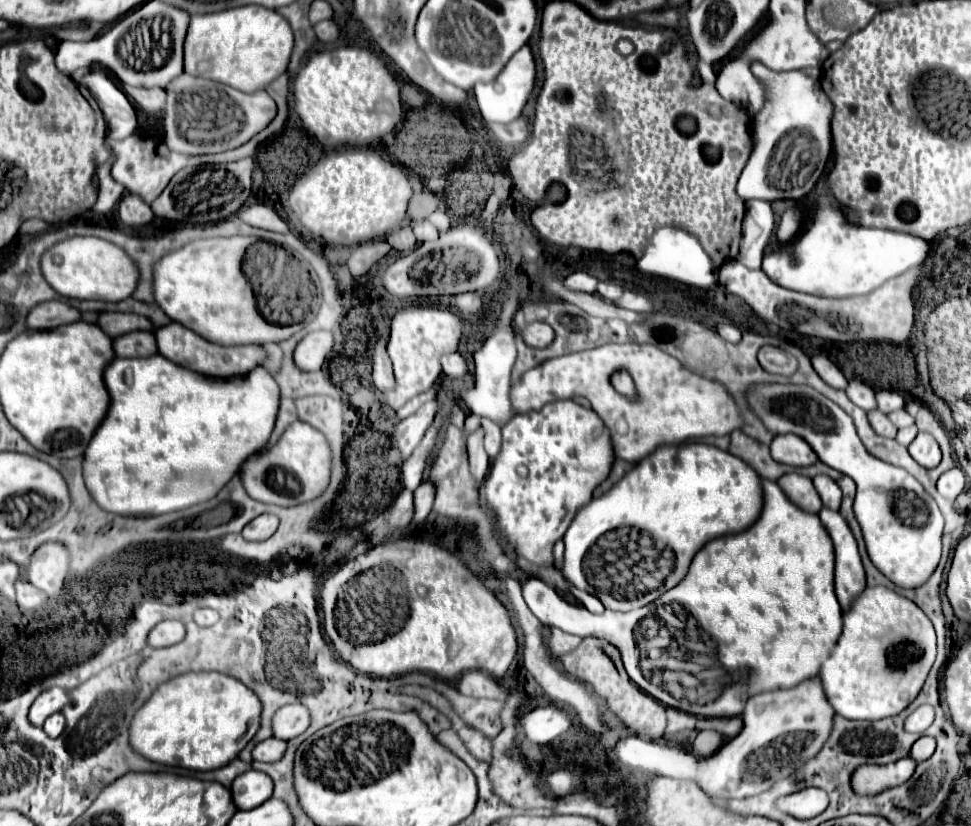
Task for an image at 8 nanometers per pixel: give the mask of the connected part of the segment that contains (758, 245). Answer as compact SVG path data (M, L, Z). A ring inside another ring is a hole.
M747 201L747 211L743 219L743 239L737 261L749 269L759 269L763 259L763 249L773 233L775 217L767 201Z

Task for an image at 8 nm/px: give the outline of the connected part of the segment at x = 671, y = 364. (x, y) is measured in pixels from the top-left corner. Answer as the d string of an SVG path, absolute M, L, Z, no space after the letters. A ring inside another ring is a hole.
M613 343L549 359L527 371L511 387L511 403L515 413L539 411L545 403L573 397L589 399L593 411L611 431L615 455L631 463L645 459L645 455L651 455L657 447L679 445L687 439L709 435L729 435L743 425L737 403L721 383L691 373L675 357L669 357L655 345ZM621 369L625 369L635 381L635 399L625 399L619 395L609 381L611 375Z

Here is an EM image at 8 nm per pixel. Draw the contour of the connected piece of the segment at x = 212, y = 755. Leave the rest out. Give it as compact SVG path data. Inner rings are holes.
M185 673L155 689L151 699L137 711L129 729L131 747L149 761L185 767L193 771L213 771L237 759L239 751L255 737L261 725L261 701L241 681L223 673Z

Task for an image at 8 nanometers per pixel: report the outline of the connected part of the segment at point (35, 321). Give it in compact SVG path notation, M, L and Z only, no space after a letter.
M45 301L31 309L27 323L29 323L29 329L53 329L79 319L81 319L79 309L61 301Z

